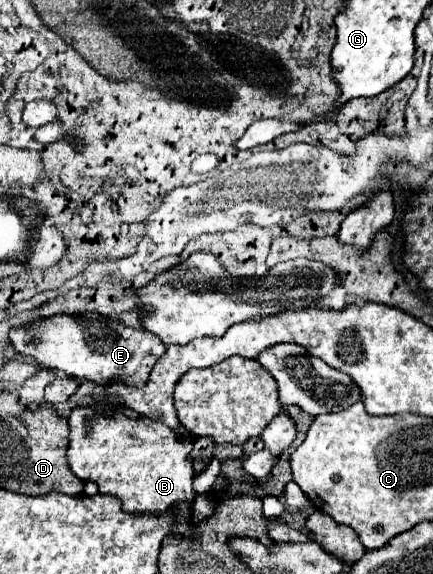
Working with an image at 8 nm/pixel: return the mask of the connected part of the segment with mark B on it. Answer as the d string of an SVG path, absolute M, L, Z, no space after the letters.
M74 407L68 415L68 467L82 481L98 485L100 493L114 495L122 501L126 513L166 513L176 505L182 505L178 523L172 533L190 533L192 521L184 507L192 497L194 469L192 469L192 445L194 439L188 431L172 429L160 419L136 417L116 409L112 415L100 413L92 407Z

